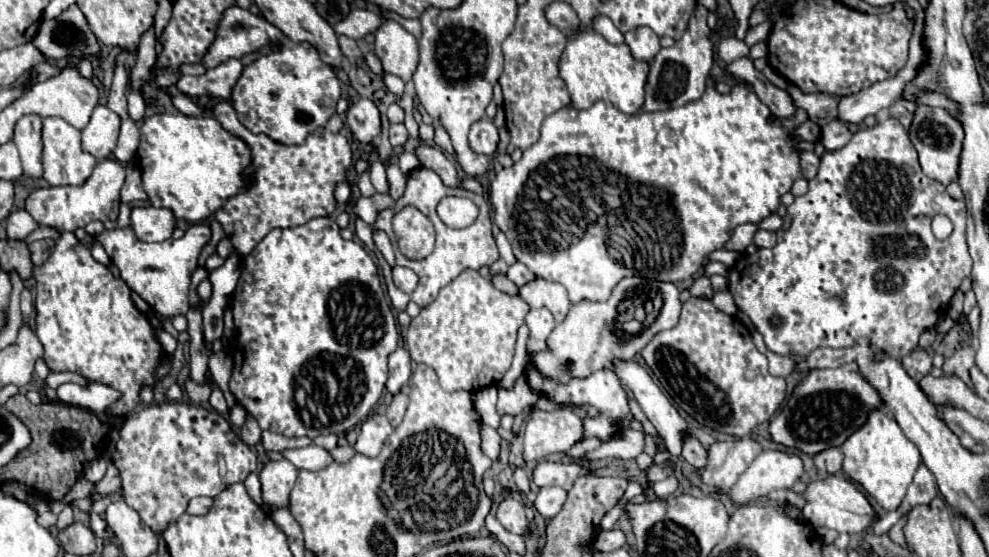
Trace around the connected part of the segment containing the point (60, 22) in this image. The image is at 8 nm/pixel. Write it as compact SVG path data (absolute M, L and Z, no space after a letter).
M71 6L55 20L45 20L33 38L33 44L49 58L89 58L99 56L99 42L89 30L85 16L77 6Z

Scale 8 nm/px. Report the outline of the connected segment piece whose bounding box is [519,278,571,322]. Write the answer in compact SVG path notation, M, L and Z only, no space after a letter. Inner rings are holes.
M533 280L527 286L519 288L519 296L531 306L531 308L549 308L555 322L565 320L571 302L567 298L565 288L561 288L561 284L555 282L547 282L547 280Z

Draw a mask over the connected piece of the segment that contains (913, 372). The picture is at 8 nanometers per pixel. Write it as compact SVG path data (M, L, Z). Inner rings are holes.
M917 348L913 352L909 352L909 356L903 356L901 358L901 366L905 368L905 372L915 380L919 382L923 376L927 376L933 368L933 362L931 362L931 356L923 350L923 348Z

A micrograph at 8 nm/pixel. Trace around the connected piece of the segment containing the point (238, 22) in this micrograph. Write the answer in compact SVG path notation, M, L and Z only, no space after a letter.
M231 6L231 8L225 10L223 20L219 22L217 38L215 38L215 42L211 44L209 52L205 54L203 66L205 66L205 68L215 68L217 64L223 64L223 62L229 60L229 58L239 58L239 60L241 60L243 56L253 54L253 52L259 52L261 48L265 48L265 46L269 46L269 44L273 44L273 42L281 42L283 38L285 38L283 32L281 32L277 26L269 24L265 18L255 16L255 14L251 14L249 10L241 10L239 6Z

